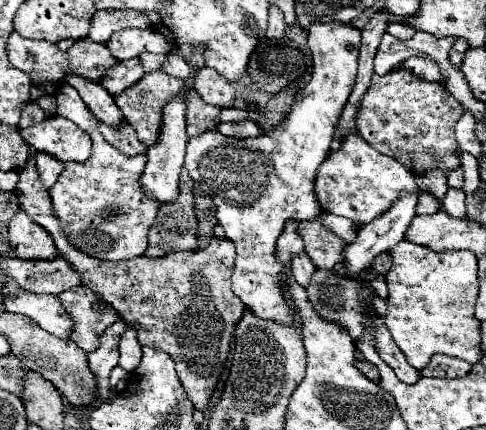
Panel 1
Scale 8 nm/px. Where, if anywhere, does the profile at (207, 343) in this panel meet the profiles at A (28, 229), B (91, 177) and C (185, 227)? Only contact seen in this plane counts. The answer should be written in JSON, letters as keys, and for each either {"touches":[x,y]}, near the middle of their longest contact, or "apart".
{"A":{"touches":[42,228]},"B":{"touches":[78,248]},"C":{"touches":[169,252]}}

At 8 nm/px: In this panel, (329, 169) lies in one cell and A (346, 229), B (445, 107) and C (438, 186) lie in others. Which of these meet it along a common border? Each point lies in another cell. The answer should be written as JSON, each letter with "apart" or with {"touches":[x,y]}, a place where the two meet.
{"A":{"touches":[341,216]},"B":{"touches":[385,154]},"C":{"touches":[417,184]}}

